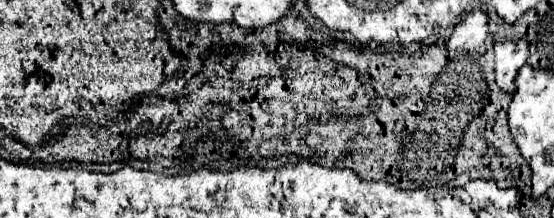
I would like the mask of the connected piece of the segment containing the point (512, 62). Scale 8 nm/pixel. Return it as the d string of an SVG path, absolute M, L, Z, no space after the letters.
M520 37L518 41L506 39L494 43L496 51L496 83L504 87L504 91L514 93L516 85L516 73L528 59L528 41L526 37Z

